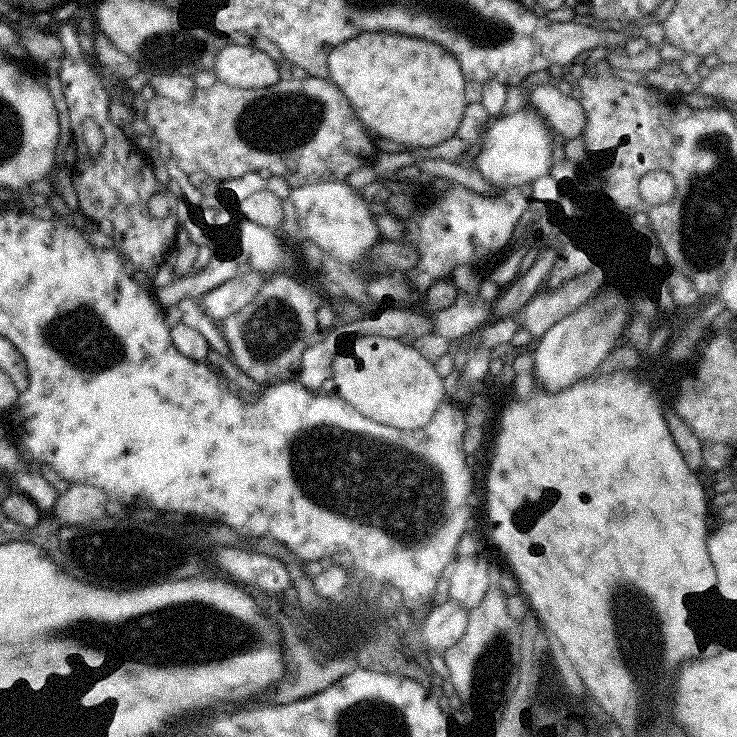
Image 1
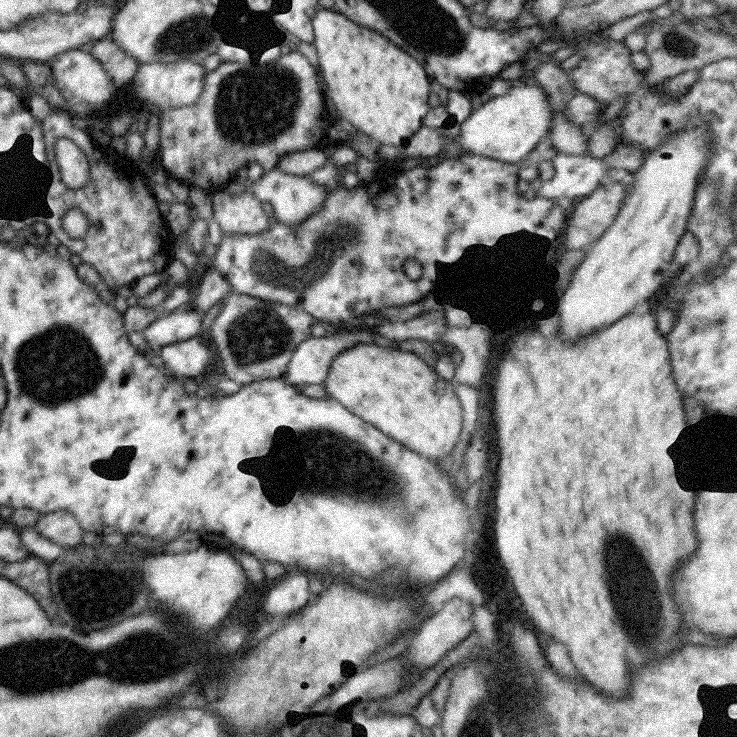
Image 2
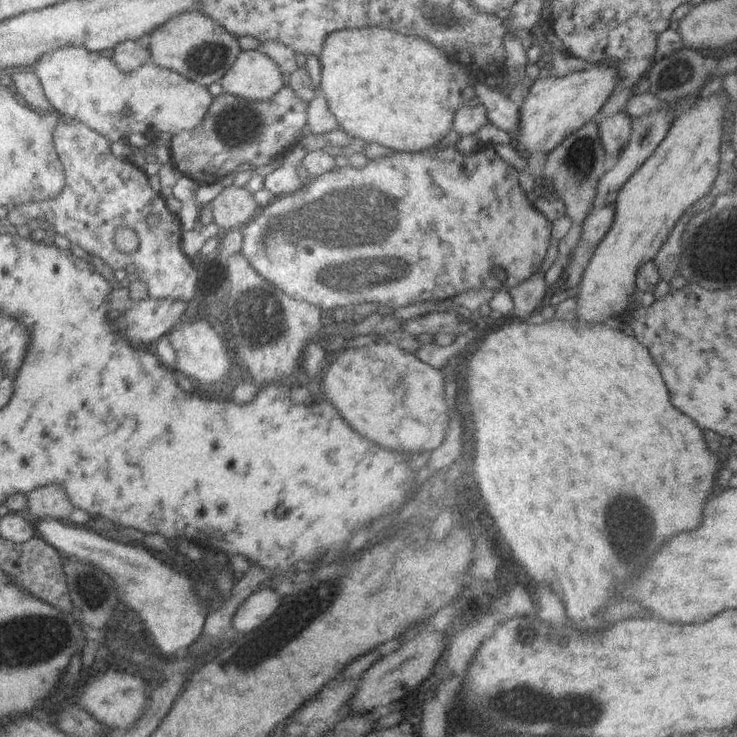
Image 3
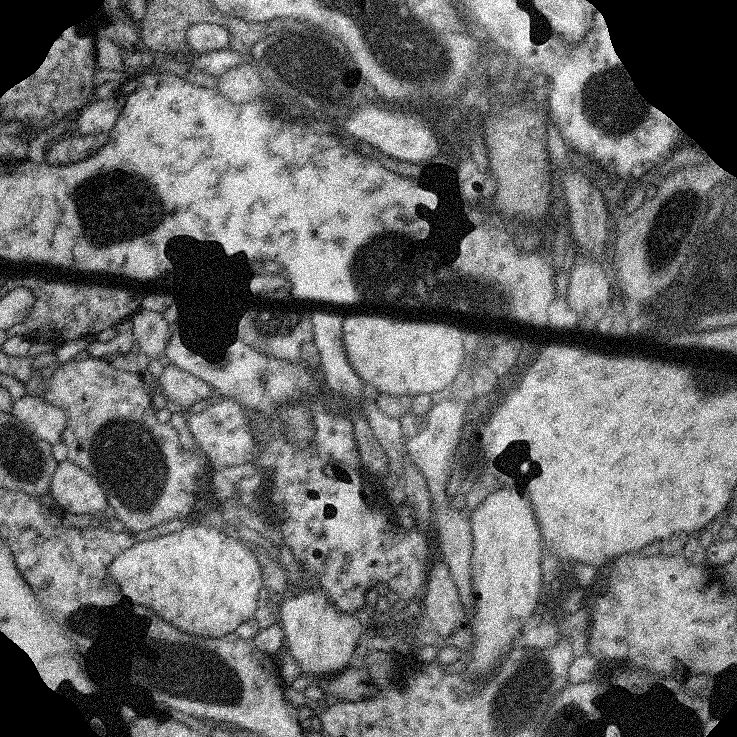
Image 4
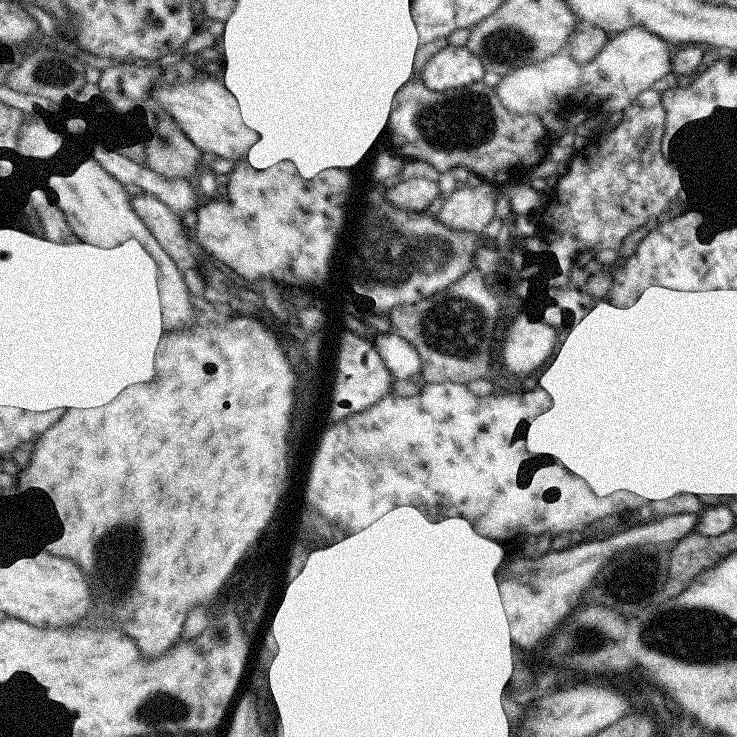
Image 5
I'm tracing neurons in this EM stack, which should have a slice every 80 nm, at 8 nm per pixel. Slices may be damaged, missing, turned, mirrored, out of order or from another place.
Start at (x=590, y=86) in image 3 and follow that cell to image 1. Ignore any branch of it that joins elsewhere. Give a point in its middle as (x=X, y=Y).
(x=515, y=151)

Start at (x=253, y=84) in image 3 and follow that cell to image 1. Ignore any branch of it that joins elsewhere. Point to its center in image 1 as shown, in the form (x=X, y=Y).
(x=241, y=67)

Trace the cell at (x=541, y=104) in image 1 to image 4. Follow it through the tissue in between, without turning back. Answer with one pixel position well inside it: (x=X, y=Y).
(x=353, y=683)

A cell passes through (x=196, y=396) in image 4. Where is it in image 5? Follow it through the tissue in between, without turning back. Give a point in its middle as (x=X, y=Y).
(x=467, y=210)

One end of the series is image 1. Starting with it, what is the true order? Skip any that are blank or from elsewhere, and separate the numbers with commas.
1, 4, 2, 5, 3

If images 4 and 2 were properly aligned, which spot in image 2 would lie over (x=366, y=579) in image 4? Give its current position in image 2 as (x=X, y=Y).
(x=503, y=203)

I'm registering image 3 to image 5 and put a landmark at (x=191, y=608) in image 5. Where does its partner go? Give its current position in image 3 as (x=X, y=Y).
(x=560, y=606)

